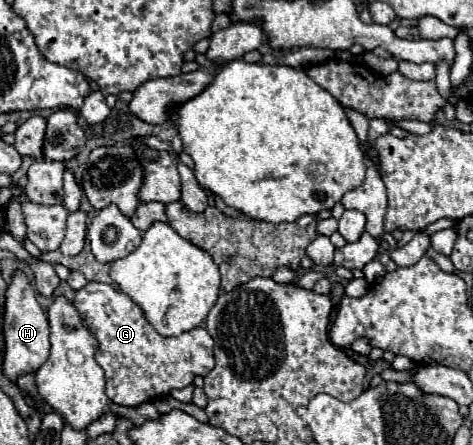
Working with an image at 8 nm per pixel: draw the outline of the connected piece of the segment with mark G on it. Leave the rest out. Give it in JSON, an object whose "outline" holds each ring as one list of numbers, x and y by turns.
{"outline":[[89,282,75,292,73,304,83,316,85,326,97,336,97,364,105,370,107,396,121,406,139,406,175,388,185,388,195,376,205,376,213,370,213,338,205,328,193,328,177,338,165,338,145,318,143,310,121,290,111,284]]}

